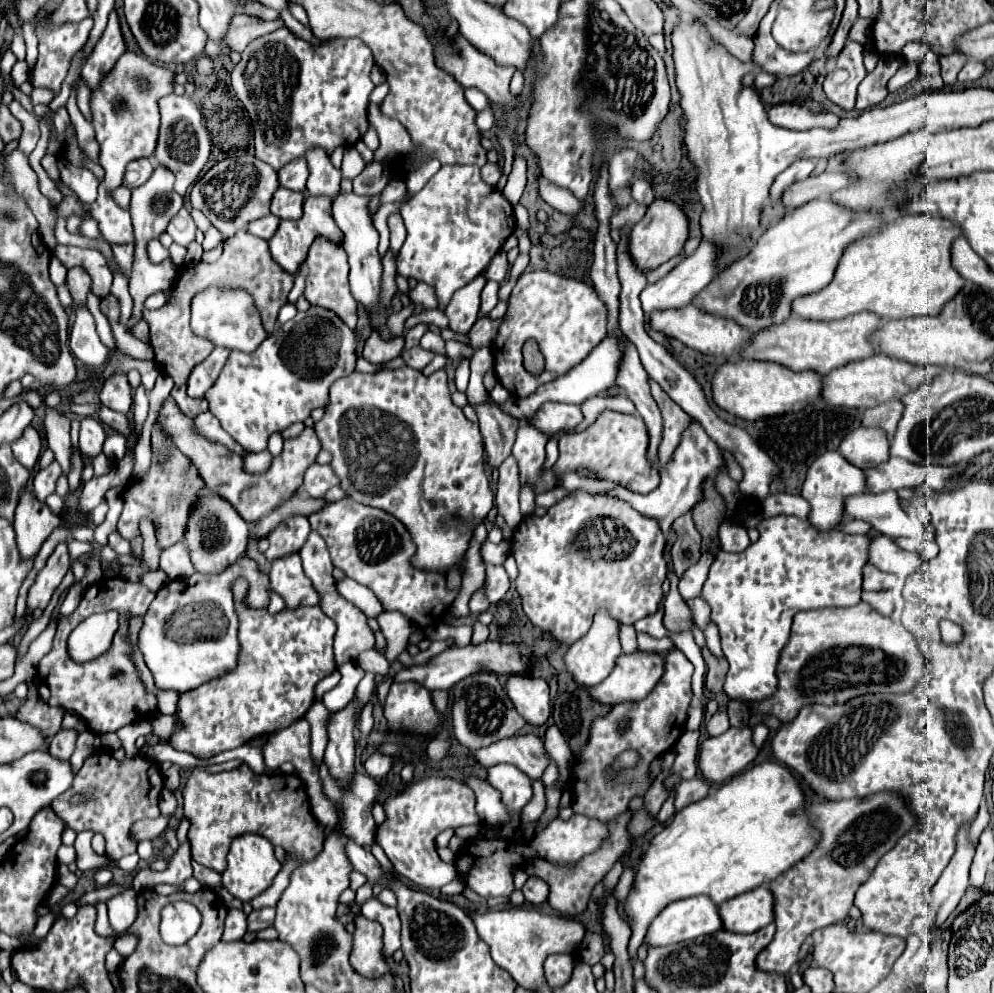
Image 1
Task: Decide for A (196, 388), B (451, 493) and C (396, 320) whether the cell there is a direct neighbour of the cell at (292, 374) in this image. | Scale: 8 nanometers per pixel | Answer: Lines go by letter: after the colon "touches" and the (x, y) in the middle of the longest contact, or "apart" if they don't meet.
A: touches (218, 373)
B: touches (333, 384)
C: apart

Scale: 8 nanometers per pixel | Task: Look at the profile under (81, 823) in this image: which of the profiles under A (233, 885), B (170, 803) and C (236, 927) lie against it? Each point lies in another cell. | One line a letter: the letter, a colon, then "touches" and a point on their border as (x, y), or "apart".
A: apart
B: touches (159, 801)
C: apart

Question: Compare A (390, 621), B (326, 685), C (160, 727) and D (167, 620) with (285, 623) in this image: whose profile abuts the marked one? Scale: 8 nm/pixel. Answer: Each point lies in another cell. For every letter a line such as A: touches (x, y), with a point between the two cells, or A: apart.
A: apart
B: touches (320, 681)
C: touches (176, 727)
D: touches (237, 630)

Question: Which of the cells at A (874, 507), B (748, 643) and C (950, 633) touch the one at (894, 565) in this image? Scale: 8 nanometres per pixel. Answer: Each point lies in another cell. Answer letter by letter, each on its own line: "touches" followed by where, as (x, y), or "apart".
A: touches (883, 534)
B: touches (867, 548)
C: apart

